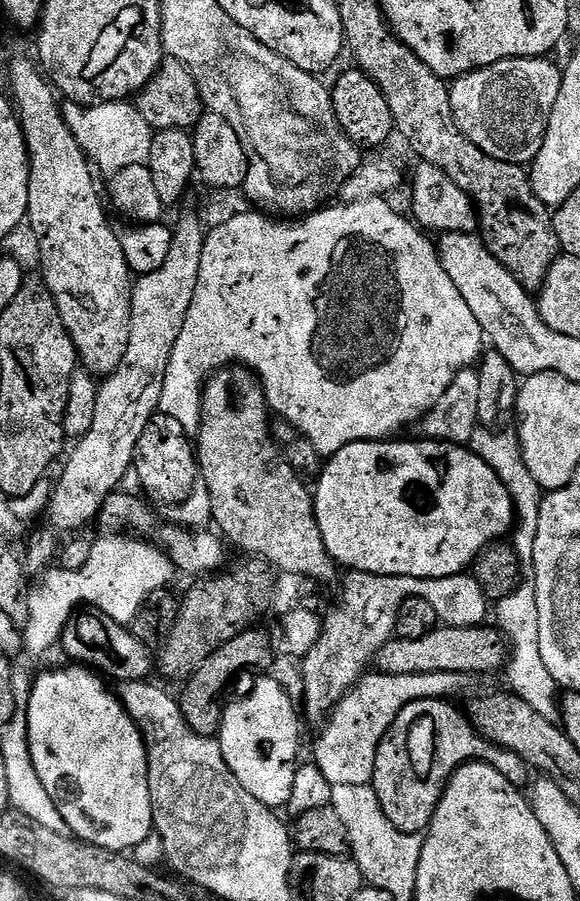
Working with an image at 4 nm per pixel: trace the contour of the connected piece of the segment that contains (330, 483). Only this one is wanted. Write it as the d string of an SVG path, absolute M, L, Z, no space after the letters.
M427 438L400 439L359 440L350 446L342 446L342 450L335 452L323 465L322 471L319 473L320 481L314 484L314 503L317 520L323 530L323 538L328 552L331 553L332 559L336 561L337 565L344 567L345 564L345 569L369 572L375 576L409 576L410 578L433 580L434 578L450 578L467 573L489 544L503 541L513 531L517 519L512 495L495 469L489 466L471 447Z

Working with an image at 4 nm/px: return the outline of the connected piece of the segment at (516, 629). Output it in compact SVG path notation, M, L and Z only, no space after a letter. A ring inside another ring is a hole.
M532 582L521 583L516 591L506 594L506 598L497 601L494 608L494 618L497 627L509 639L511 644L510 678L511 691L522 697L528 705L533 706L542 718L559 723L562 715L559 707L560 687L550 670L547 669L542 659L542 648L539 645L539 613L538 598L536 597L536 585Z

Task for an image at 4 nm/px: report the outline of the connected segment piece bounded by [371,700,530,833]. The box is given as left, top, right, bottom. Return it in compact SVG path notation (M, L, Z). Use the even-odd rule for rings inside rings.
M419 700L406 706L380 743L371 786L381 800L382 810L398 830L423 833L427 829L452 775L463 764L472 761L490 764L512 784L529 783L528 763L518 754L480 735L471 719L452 704L455 703L448 700Z

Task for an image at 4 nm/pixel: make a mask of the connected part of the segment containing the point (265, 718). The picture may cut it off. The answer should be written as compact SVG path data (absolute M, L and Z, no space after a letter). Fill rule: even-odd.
M260 680L249 696L229 703L218 739L230 770L258 802L273 810L290 804L300 760L300 716L278 681Z

